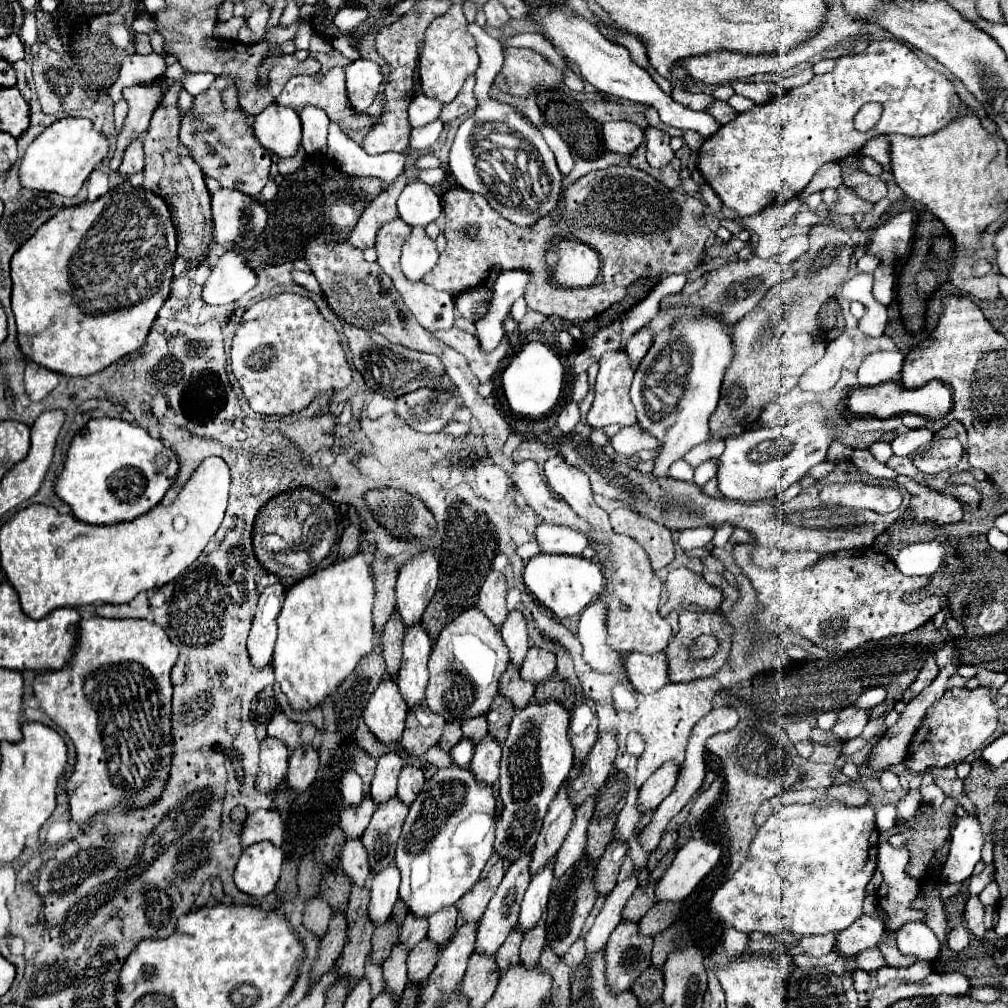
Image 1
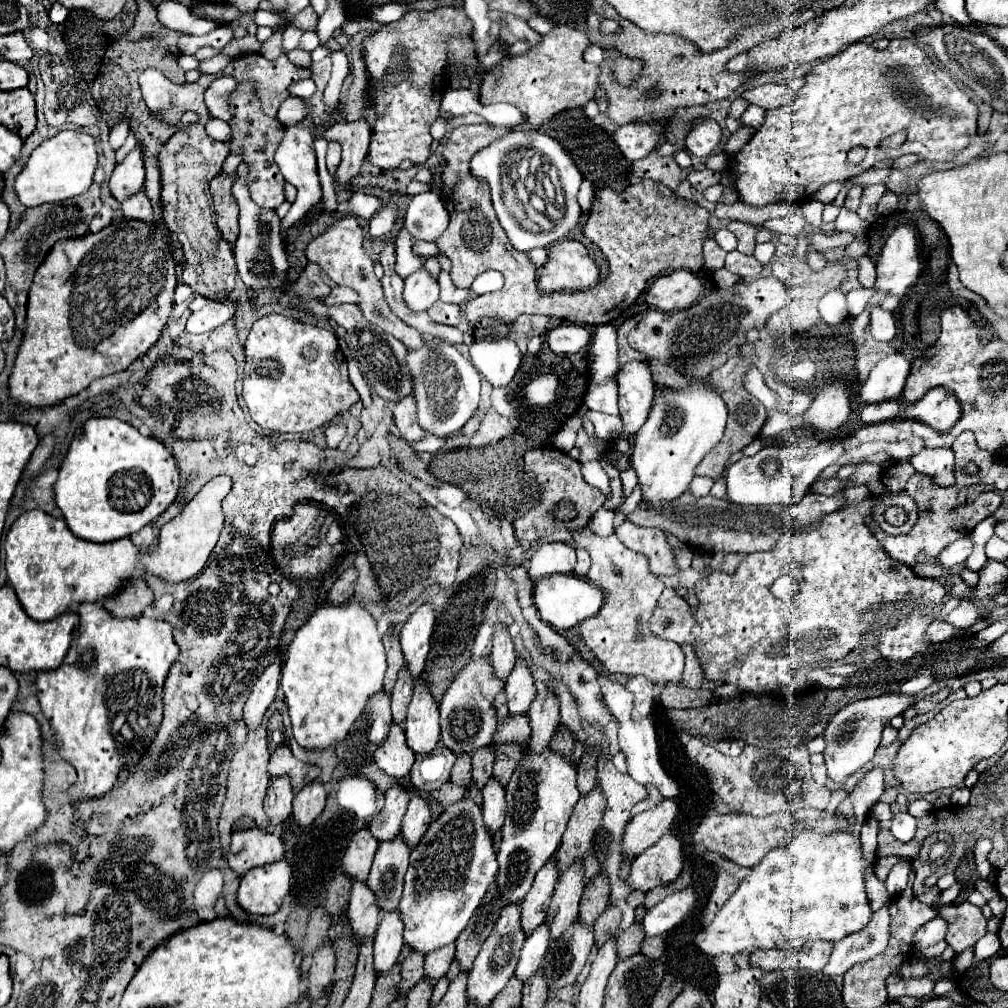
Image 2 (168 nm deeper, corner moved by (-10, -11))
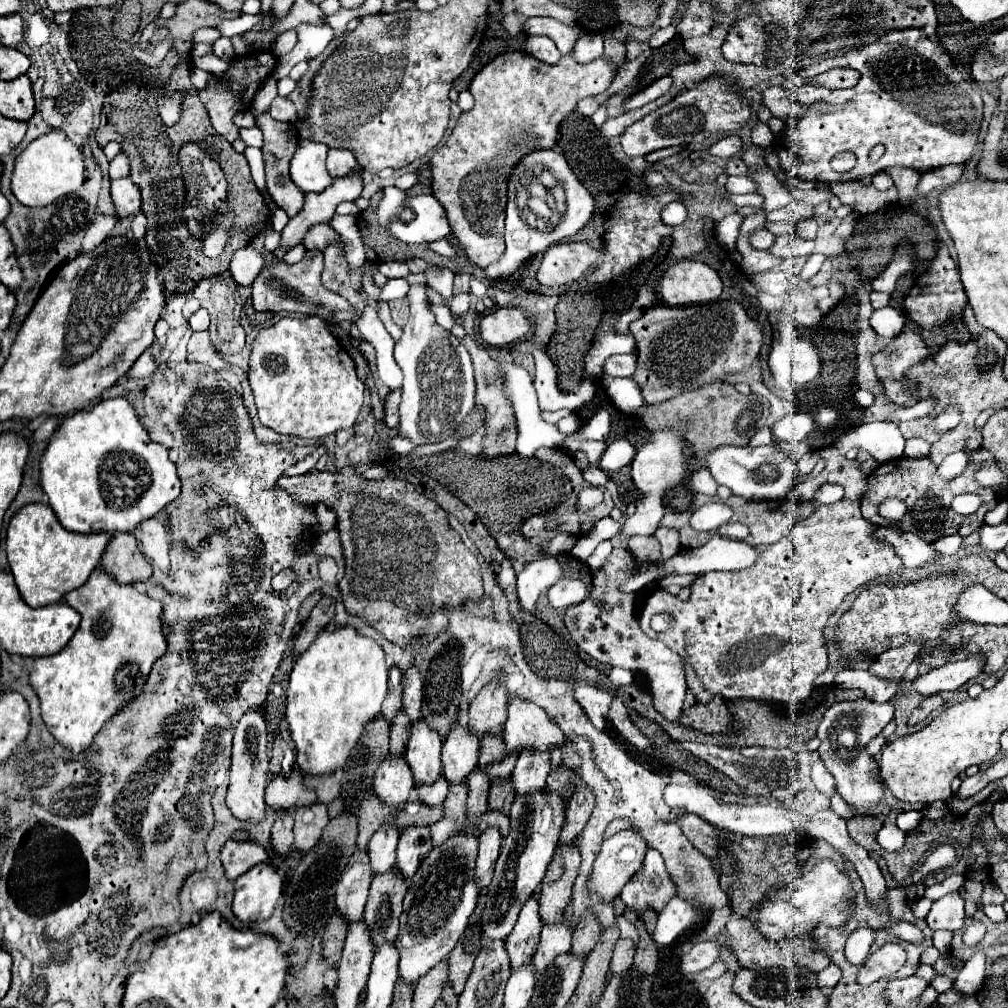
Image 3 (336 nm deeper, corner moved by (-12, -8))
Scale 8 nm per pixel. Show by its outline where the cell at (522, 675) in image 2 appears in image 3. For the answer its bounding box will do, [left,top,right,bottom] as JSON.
[505,697,563,753]

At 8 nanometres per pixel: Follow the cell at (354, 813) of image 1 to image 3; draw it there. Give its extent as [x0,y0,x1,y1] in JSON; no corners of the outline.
[337,849,371,921]

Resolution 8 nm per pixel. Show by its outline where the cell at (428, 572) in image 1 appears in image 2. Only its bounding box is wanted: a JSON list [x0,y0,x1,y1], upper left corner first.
[399,604,435,680]

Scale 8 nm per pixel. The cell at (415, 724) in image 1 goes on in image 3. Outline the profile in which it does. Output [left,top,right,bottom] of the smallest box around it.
[415,773,449,805]

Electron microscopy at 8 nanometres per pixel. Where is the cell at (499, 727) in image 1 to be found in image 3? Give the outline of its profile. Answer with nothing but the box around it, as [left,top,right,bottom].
[489,777,515,813]

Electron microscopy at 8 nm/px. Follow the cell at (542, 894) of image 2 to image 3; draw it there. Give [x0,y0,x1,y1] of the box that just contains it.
[507,895,543,971]

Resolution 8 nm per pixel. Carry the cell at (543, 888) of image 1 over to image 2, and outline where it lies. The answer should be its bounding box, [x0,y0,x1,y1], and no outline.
[515,924,549,982]

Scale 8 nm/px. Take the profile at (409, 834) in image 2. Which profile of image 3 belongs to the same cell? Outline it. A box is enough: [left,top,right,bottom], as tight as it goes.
[397,825,431,879]

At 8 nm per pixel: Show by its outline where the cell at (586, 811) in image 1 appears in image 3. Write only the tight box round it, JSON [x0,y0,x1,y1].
[533,921,571,971]

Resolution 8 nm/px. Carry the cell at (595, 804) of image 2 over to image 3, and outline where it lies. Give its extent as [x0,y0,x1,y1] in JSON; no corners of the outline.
[539,841,581,923]

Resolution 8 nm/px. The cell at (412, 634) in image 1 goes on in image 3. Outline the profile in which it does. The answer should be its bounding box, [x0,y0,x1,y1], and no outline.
[405,719,441,785]

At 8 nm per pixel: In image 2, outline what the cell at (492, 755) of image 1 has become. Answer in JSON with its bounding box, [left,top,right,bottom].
[483,780,505,836]

